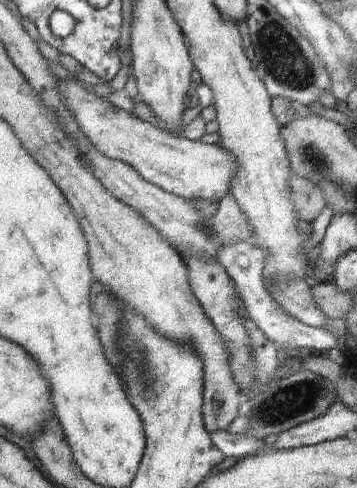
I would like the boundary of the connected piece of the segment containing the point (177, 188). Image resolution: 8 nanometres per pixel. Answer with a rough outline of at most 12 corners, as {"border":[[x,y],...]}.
{"border":[[75,79],[57,91],[77,129],[147,183],[215,205],[227,149],[165,133]]}

